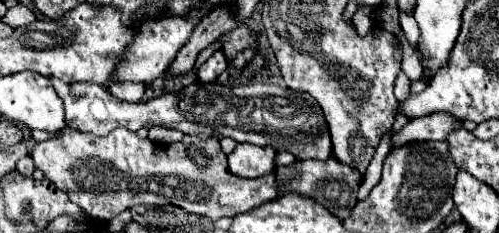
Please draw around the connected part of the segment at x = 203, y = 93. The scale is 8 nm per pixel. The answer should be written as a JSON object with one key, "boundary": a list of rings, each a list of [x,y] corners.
{"boundary":[[[51,78],[53,88],[63,98],[67,108],[69,128],[81,132],[91,132],[95,136],[105,136],[111,130],[123,126],[137,132],[139,128],[173,128],[185,134],[197,134],[201,138],[231,136],[237,142],[251,142],[259,146],[273,146],[277,152],[287,150],[297,156],[297,160],[319,158],[327,160],[331,156],[331,138],[327,134],[327,122],[323,118],[321,106],[307,94],[291,88],[271,86],[271,84],[247,84],[247,86],[223,86],[223,84],[189,84],[181,92],[163,94],[147,102],[129,104],[113,98],[103,86],[93,82],[63,82]]]}

